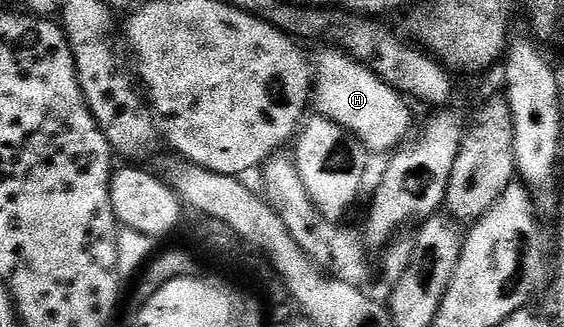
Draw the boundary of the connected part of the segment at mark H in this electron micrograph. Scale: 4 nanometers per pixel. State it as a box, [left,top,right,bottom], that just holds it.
[314,49,412,152]

